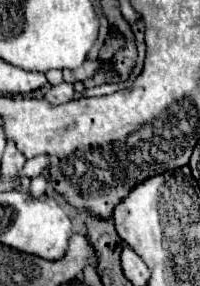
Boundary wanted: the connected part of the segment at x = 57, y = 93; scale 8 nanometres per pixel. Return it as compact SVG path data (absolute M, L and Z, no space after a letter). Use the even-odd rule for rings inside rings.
M60 83L48 89L46 93L46 101L60 105L60 103L68 103L74 97L74 85L72 83Z

